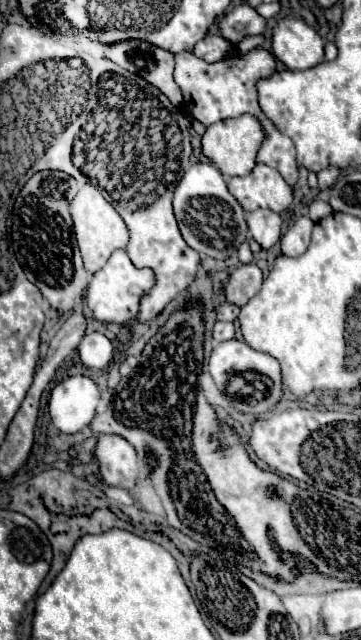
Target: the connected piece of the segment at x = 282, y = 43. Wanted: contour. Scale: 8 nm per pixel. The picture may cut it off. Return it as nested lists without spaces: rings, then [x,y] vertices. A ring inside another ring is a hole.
[[[285,16],[277,20],[271,38],[273,54],[289,70],[307,70],[323,62],[321,36],[297,16]]]

